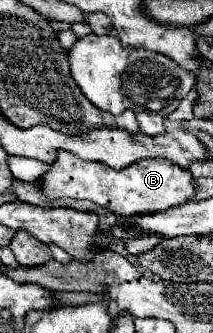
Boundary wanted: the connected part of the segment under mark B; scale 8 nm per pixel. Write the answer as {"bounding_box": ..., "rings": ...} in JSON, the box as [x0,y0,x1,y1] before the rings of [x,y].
{"bounding_box":[36,151,194,219],"rings":[[[58,151],[56,161],[48,165],[48,171],[36,181],[36,187],[50,201],[60,197],[88,199],[118,215],[120,219],[140,213],[164,211],[168,207],[186,203],[194,195],[194,179],[190,171],[166,159],[142,159],[116,171],[106,163],[84,161],[76,155],[70,155],[68,151]]]}

